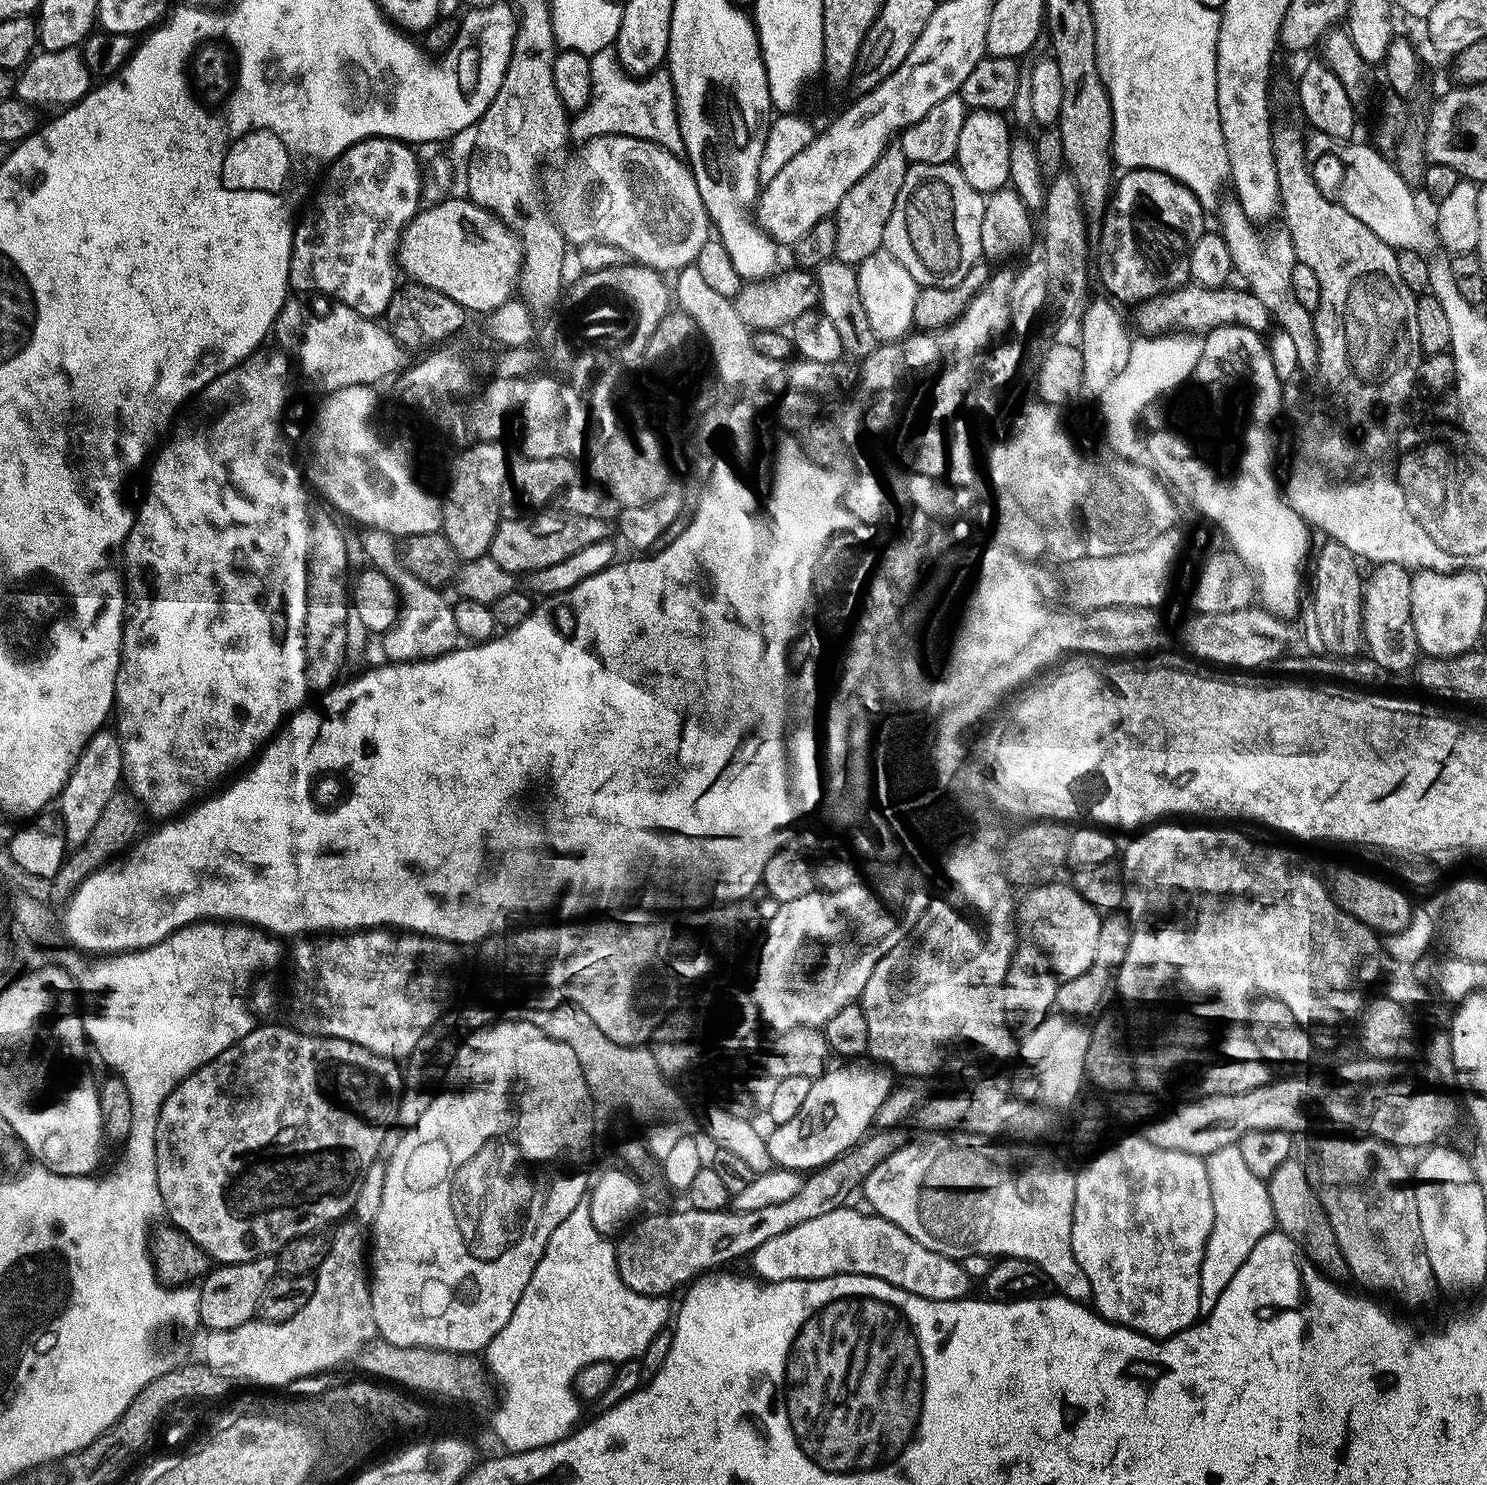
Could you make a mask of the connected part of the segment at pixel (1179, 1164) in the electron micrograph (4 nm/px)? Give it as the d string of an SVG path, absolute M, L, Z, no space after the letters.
M1136 1134L1136 1136L1124 1136L1117 1144L1102 1149L1084 1169L1076 1172L1074 1216L1070 1242L1076 1262L1082 1268L1082 1274L1086 1274L1086 1278L1090 1282L1091 1303L1100 1310L1108 1308L1106 1319L1111 1324L1121 1324L1124 1328L1132 1328L1135 1332L1141 1332L1143 1336L1167 1338L1197 1323L1200 1316L1198 1294L1200 1293L1202 1254L1206 1250L1206 1242L1210 1238L1210 1230L1213 1226L1214 1204L1210 1198L1210 1182L1206 1179L1206 1166L1202 1156L1182 1154L1178 1150L1162 1150L1162 1146L1154 1146L1143 1134Z

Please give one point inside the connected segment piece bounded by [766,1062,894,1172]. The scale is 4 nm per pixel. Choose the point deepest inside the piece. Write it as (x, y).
(838, 1112)

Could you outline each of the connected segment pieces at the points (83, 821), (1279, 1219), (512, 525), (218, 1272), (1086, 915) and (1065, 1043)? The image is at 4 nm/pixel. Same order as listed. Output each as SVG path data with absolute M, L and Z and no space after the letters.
M99 730L89 738L58 797L58 816L65 832L67 847L70 848L80 845L89 837L100 813L108 805L110 797L116 794L122 780L123 764L119 737L113 731L106 731Z
M1289 1157L1286 1162L1282 1162L1274 1174L1267 1180L1268 1194L1270 1196L1272 1217L1277 1229L1291 1236L1303 1251L1304 1256L1310 1261L1325 1277L1334 1280L1336 1283L1344 1284L1351 1279L1351 1272L1348 1263L1342 1256L1341 1248L1337 1244L1337 1238L1334 1236L1333 1227L1330 1226L1329 1218L1322 1208L1318 1196L1310 1186L1309 1180L1306 1178L1303 1163L1295 1157Z
M536 510L531 514L524 514L528 516L512 516L509 520L507 517L501 519L500 523L497 524L488 547L488 555L502 570L513 574L537 572L546 566L555 566L558 562L563 562L564 559L570 558L570 554L582 550L585 546L591 546L593 542L602 542L606 539L605 521L601 518L586 518L586 514L574 514L567 510L548 511L552 510Z
M259 1256L250 1262L213 1267L198 1284L200 1324L206 1326L208 1332L217 1332L234 1330L234 1326L242 1326L253 1319L260 1311L262 1294L266 1294L266 1286L270 1286L270 1282L275 1280L277 1275L277 1261L272 1256Z
M1053 882L1029 887L1014 908L1014 920L1028 931L1027 939L1037 944L1048 958L1048 965L1061 981L1077 978L1090 969L1097 952L1101 909L1084 897L1079 887Z
M1052 1014L1049 1015L1047 1020L1043 1020L1039 1026L1031 1029L1025 1035L1028 1036L1025 1040L1019 1041L1018 1060L1021 1060L1028 1067L1028 1073L1017 1078L1016 1088L1014 1087L1015 1095L1037 1106L1043 1106L1045 1109L1068 1107L1068 1109L1071 1109L1077 1103L1076 1095L1079 1094L1080 1087L1085 1087L1086 1084L1084 1063L1086 1062L1086 1046L1088 1045L1089 1034L1089 1029L1083 1028L1080 1024L1083 1023L1077 1022L1067 1015Z

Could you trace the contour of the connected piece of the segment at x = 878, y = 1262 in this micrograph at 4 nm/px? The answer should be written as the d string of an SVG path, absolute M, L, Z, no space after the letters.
M852 1207L835 1208L830 1214L793 1226L786 1234L778 1234L778 1238L770 1238L770 1242L762 1242L750 1257L752 1268L757 1272L753 1273L764 1282L873 1276L927 1300L963 1300L969 1295L970 1277L957 1261L926 1250L910 1234L898 1230L894 1222Z

